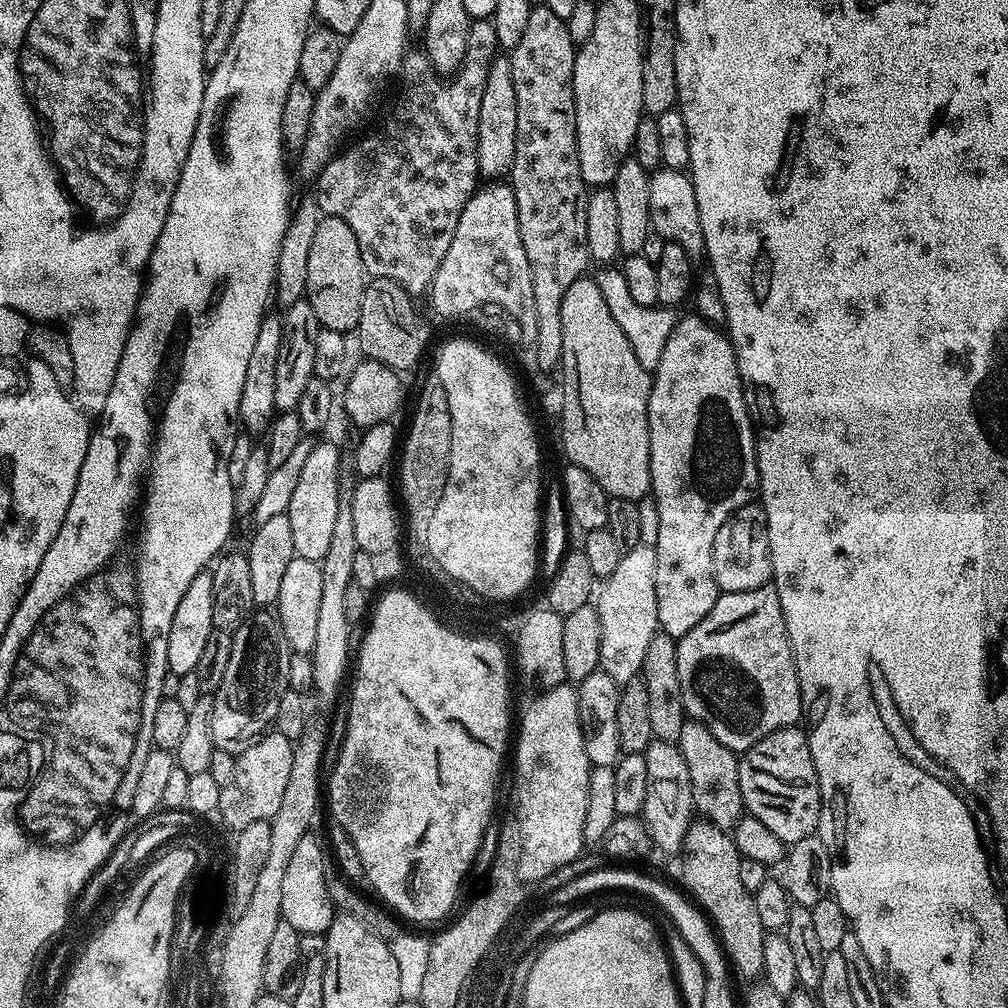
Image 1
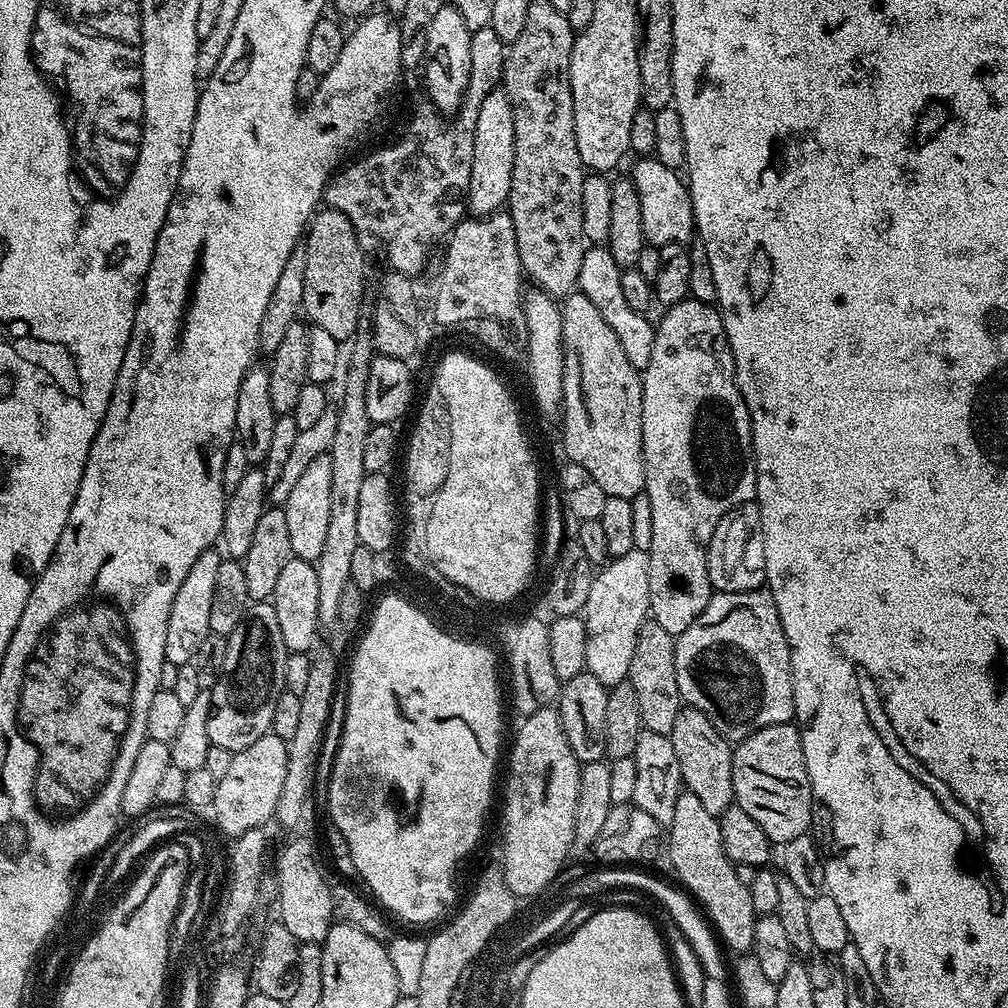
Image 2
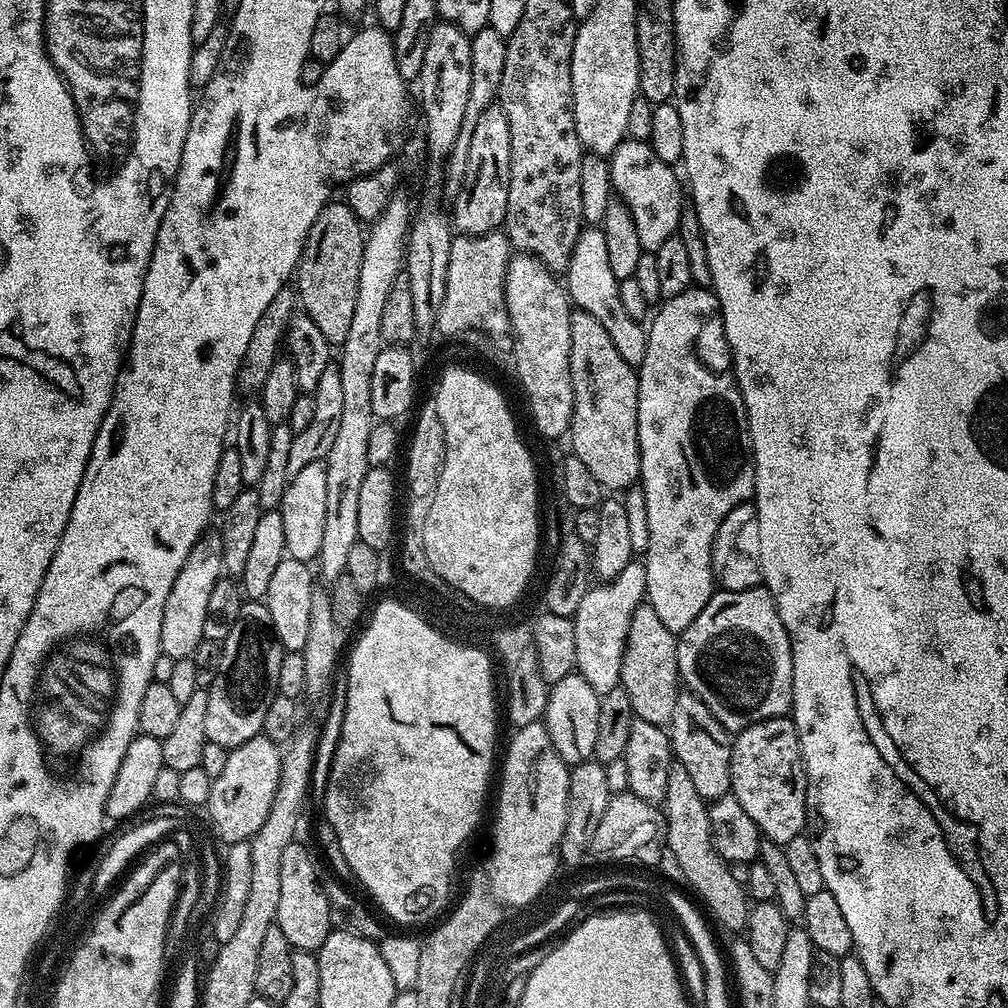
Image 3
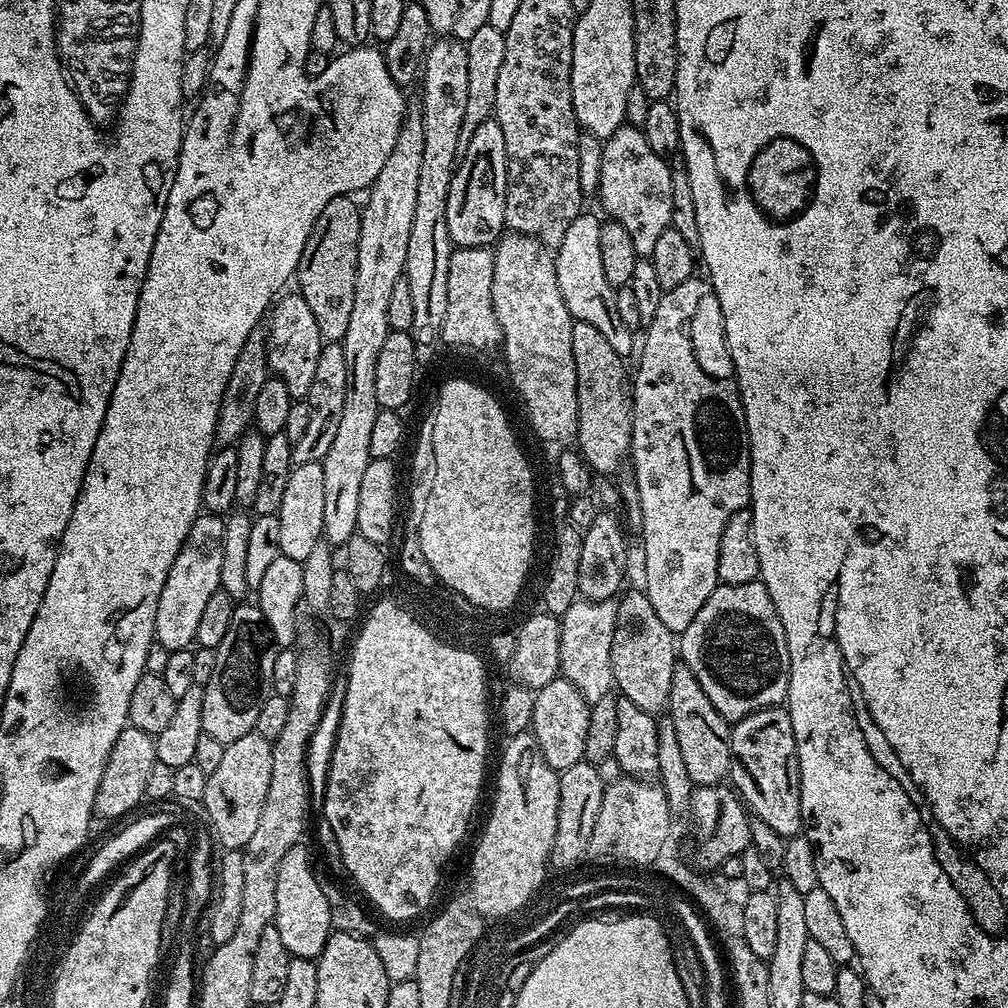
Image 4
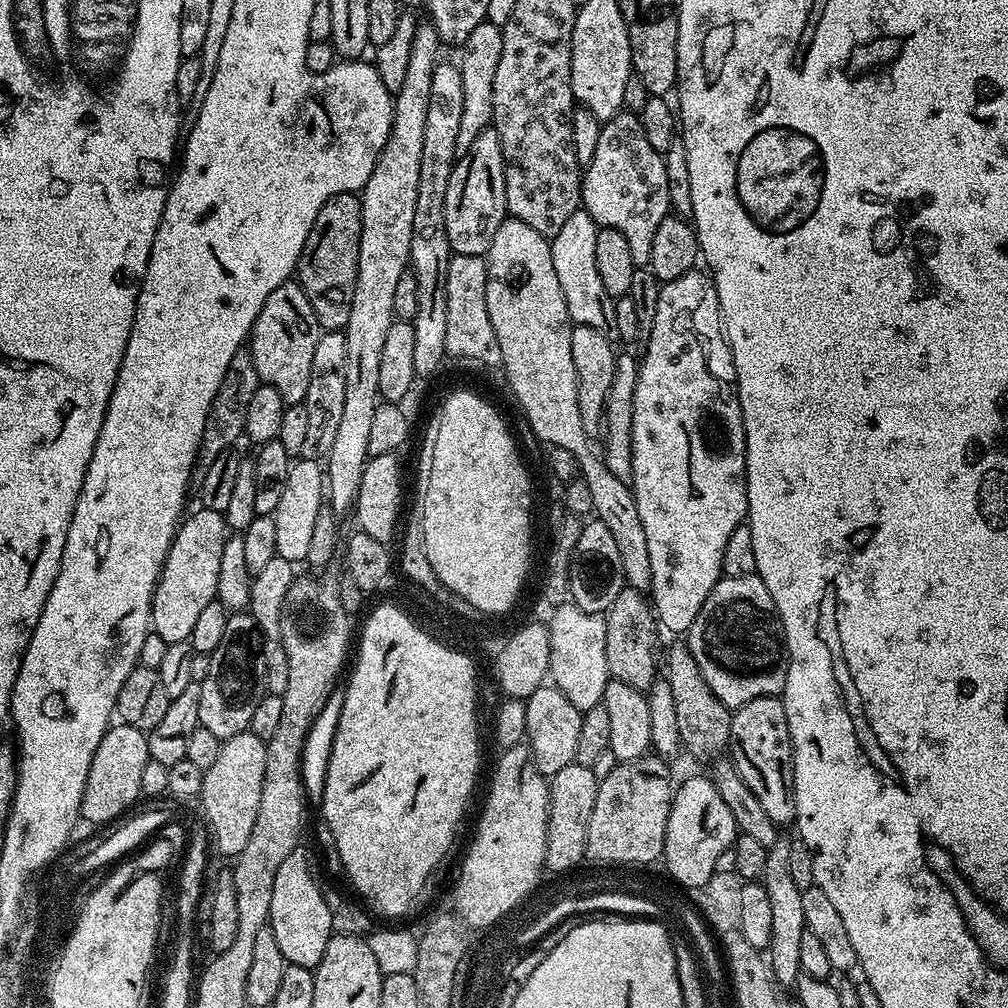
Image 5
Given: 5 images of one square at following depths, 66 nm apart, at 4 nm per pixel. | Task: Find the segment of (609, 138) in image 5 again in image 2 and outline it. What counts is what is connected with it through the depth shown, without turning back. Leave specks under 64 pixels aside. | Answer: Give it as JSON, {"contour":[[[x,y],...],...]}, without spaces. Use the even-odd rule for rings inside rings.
{"contour":[[[640,158],[635,162],[637,164],[633,166],[630,178],[638,190],[638,203],[642,206],[642,230],[645,241],[653,246],[662,244],[687,245],[696,232],[696,219],[692,209],[692,195],[688,193],[687,183],[682,179],[681,173],[675,168],[662,166],[662,162],[658,162],[655,158]],[[592,246],[587,249],[584,253],[584,257],[582,258],[582,270],[578,270],[578,278],[576,279],[578,285],[578,291],[582,294],[586,294],[586,298],[590,298],[590,302],[594,302],[594,306],[598,306],[598,310],[602,314],[602,318],[606,318],[606,323],[614,329],[614,334],[618,334],[618,342],[622,342],[622,351],[625,352],[626,358],[630,358],[630,366],[634,366],[635,368],[644,369],[646,365],[650,362],[650,352],[652,350],[652,336],[654,333],[654,324],[653,321],[648,321],[649,318],[645,313],[635,312],[634,310],[630,310],[630,306],[626,303],[626,298],[622,295],[622,278],[620,277],[620,272],[616,267],[616,263],[614,262],[614,258],[610,253],[608,253],[607,247],[604,246]]]}

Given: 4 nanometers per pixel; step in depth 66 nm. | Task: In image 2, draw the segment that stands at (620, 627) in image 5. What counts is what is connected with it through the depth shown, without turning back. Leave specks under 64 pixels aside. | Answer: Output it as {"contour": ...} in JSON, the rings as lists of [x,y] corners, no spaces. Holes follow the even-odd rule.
{"contour":[[[645,622],[634,646],[634,658],[630,662],[627,679],[627,683],[634,686],[634,694],[638,694],[638,714],[642,714],[643,731],[671,736],[674,730],[674,721],[682,707],[678,678],[674,670],[675,657],[674,637],[666,634],[666,630],[662,630],[662,626],[655,622]]]}

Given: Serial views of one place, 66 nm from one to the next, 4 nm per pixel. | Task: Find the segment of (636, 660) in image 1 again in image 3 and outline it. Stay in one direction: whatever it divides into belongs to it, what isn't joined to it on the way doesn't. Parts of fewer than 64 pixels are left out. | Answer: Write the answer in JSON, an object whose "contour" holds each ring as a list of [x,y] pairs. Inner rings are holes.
{"contour":[[[633,562],[613,580],[606,580],[589,587],[574,616],[575,671],[580,673],[600,697],[620,687],[620,666],[630,628],[630,618],[639,604],[645,603],[646,570],[643,563]]]}

